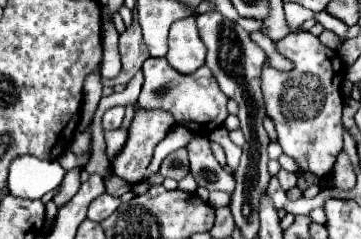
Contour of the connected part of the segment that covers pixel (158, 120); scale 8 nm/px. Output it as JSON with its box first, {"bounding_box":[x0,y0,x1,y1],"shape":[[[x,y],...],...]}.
{"bounding_box":[112,108,174,184],"shape":[[[136,108],[136,116],[128,130],[128,140],[112,160],[112,172],[128,184],[142,182],[156,144],[168,134],[172,126],[174,118],[170,118],[170,114]]]}

